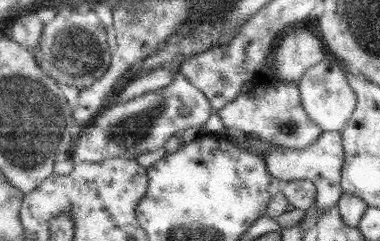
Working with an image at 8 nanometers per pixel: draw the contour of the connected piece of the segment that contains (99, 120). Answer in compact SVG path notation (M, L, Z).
M180 71L174 72L172 82L158 90L154 90L144 95L135 97L130 101L126 101L124 105L111 104L104 107L98 112L88 125L84 126L78 134L78 140L69 148L70 161L72 163L86 161L87 163L101 163L105 159L111 157L123 157L126 159L135 159L142 153L154 151L164 146L164 143L172 137L172 135L184 131L184 129L192 129L192 127L203 127L208 121L208 117L212 115L213 107L210 105L208 98L194 86L184 74Z

